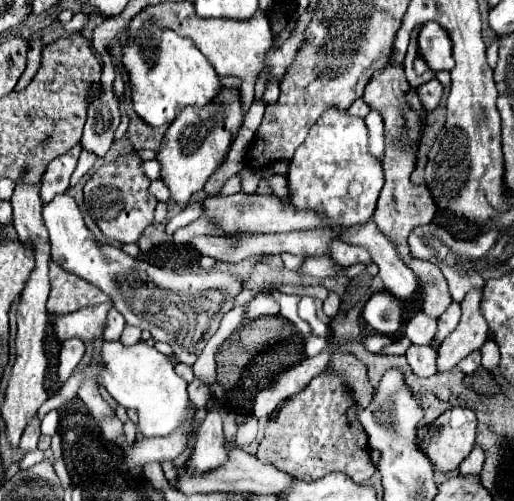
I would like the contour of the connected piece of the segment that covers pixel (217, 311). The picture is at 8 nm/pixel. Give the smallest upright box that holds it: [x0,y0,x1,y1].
[42,193,242,363]

